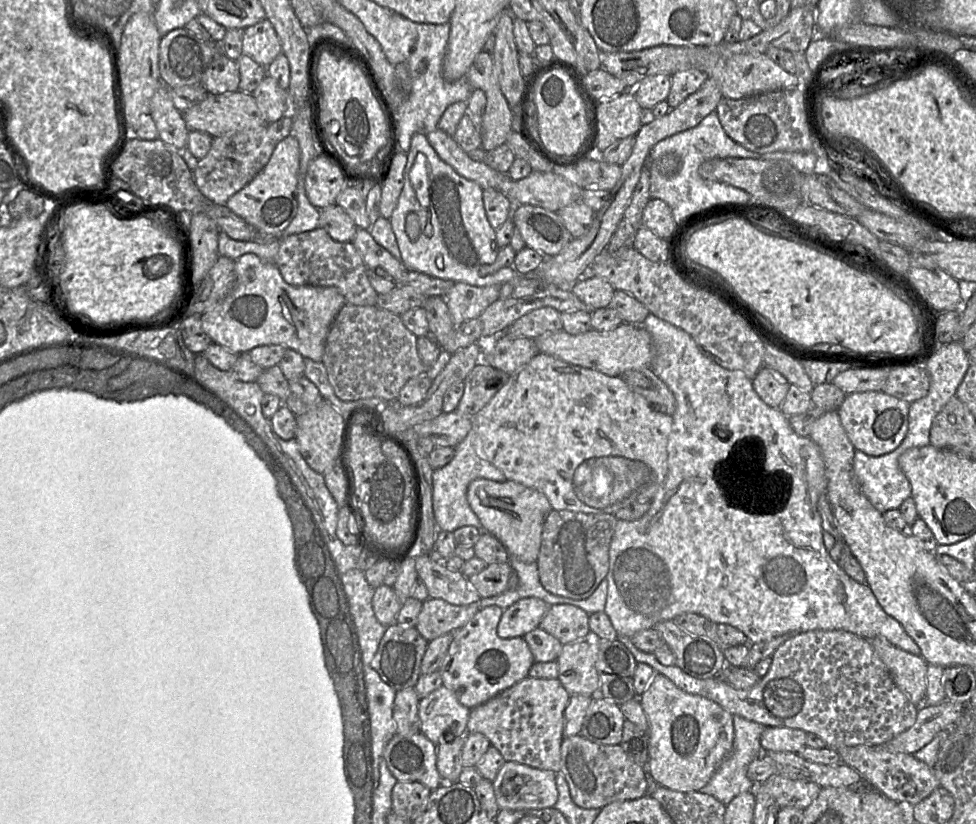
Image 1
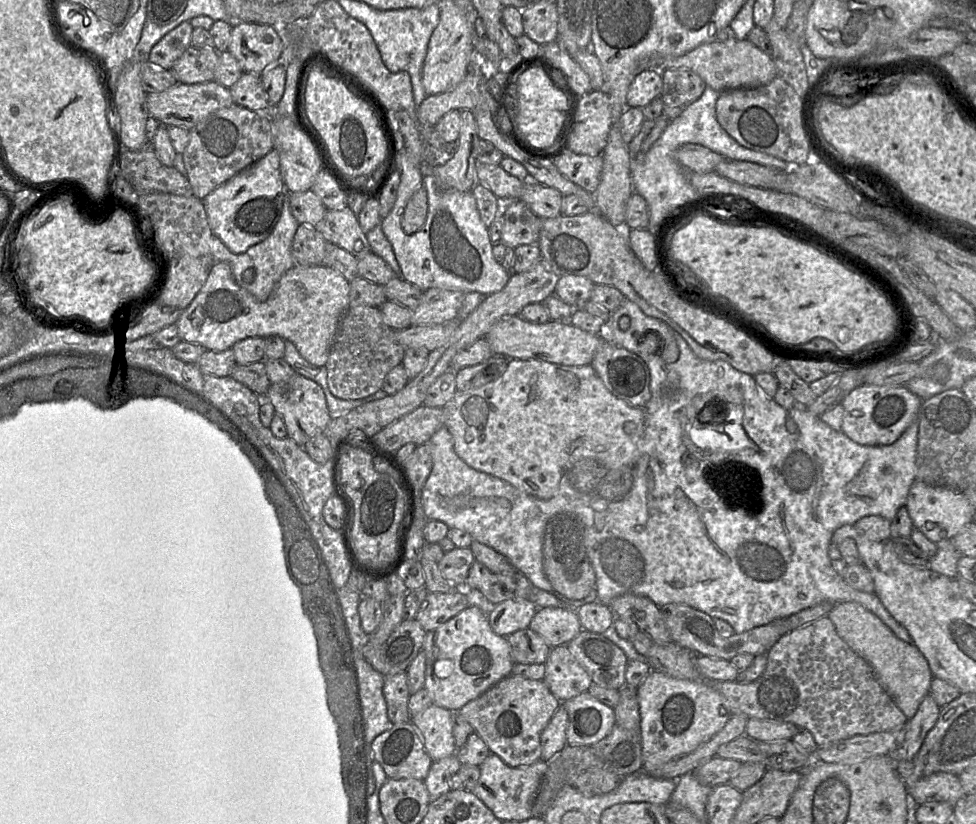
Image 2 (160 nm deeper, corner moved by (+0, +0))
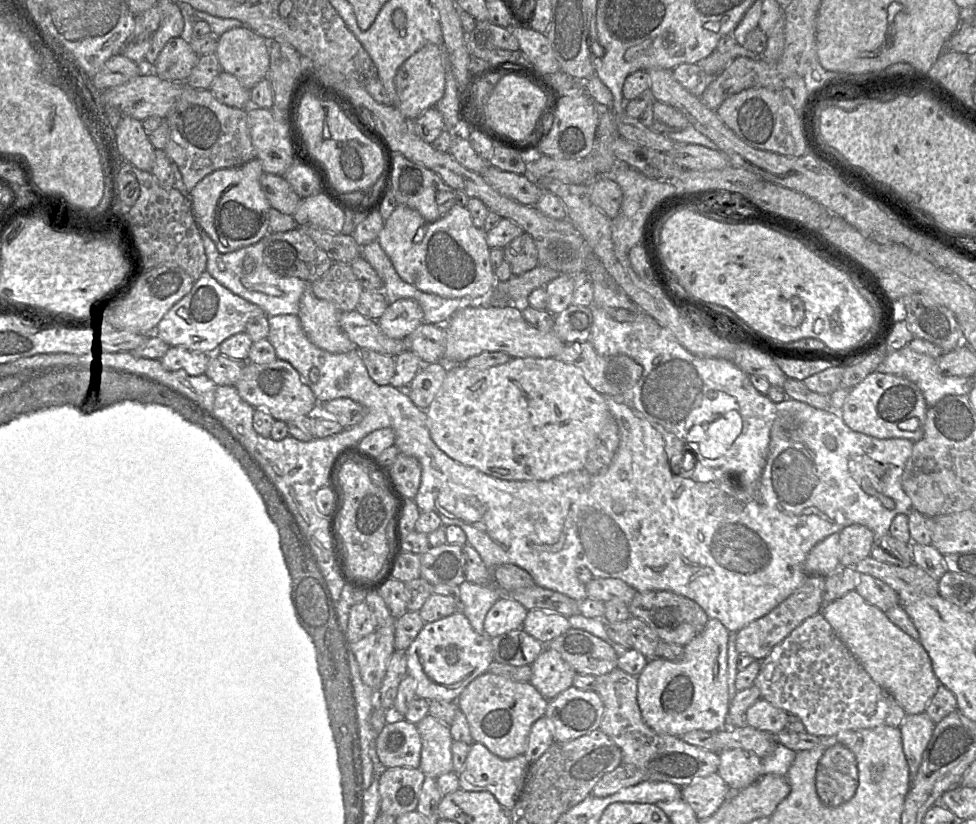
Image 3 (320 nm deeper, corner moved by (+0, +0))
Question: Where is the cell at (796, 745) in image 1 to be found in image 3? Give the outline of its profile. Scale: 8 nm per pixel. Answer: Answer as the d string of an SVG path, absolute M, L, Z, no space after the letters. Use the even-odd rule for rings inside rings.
M759 698L745 714L745 722L749 727L773 736L786 729L787 714L763 698Z

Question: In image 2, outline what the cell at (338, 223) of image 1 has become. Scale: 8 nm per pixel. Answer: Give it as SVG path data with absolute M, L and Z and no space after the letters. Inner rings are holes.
M311 189L291 193L289 204L293 216L300 224L306 224L314 228L327 212L327 208L321 199Z

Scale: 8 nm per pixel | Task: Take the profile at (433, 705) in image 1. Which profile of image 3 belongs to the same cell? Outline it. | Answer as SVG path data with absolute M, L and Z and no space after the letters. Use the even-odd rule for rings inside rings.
M430 714L416 725L422 741L421 771L432 778L453 772L450 727Z

